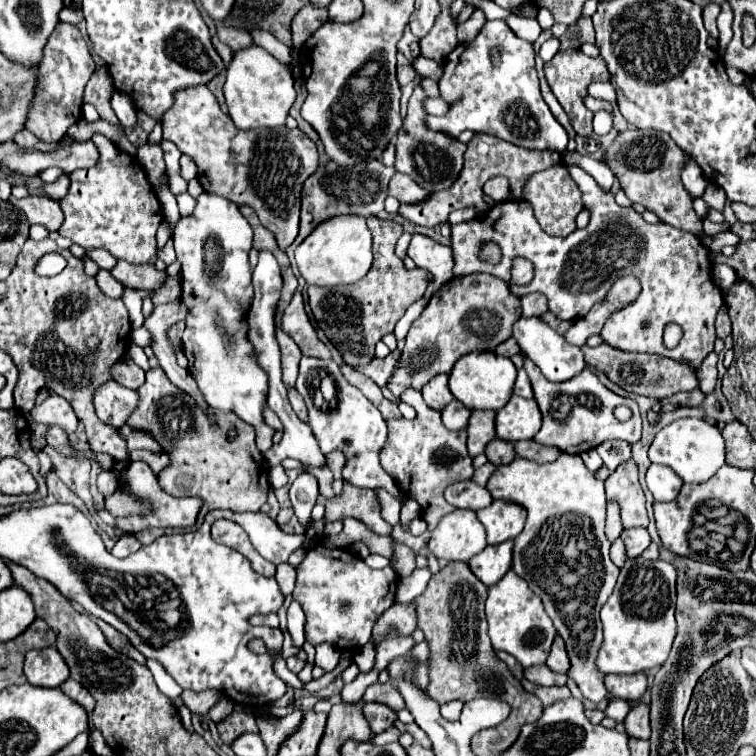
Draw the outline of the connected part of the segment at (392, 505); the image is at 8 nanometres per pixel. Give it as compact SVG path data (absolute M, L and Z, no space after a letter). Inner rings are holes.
M379 489L379 491L377 491L377 495L379 495L381 515L383 515L383 519L385 519L387 523L391 523L391 525L397 525L397 523L399 523L401 503L399 503L395 497L391 497L385 489Z

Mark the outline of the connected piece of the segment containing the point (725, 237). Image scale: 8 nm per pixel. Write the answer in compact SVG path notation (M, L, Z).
M732 231L718 233L714 236L710 250L715 253L720 253L725 245L736 246L738 243L739 237L737 237Z

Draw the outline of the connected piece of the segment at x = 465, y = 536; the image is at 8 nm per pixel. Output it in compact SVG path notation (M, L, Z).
M455 509L431 531L429 549L437 559L469 561L487 547L483 525L469 509Z

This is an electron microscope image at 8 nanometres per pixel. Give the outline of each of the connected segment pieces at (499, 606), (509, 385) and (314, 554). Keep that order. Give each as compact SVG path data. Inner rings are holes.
M507 571L507 575L499 583L495 583L495 587L489 587L485 615L495 651L507 651L523 667L545 663L557 631L549 615L545 613L541 599L527 587L527 583L523 583L523 579L519 579L519 575Z
M477 351L477 353L467 353L463 355L455 367L449 373L449 389L459 399L465 407L473 409L501 409L511 393L513 393L513 383L517 377L517 369L511 363L511 359L503 355L495 355L489 351Z
M317 541L305 551L305 557L301 565L297 567L297 585L293 591L293 599L301 603L303 613L307 617L305 623L305 637L311 645L321 645L321 643L331 643L339 651L357 651L367 645L371 639L371 629L379 615L395 603L395 591L397 591L399 577L391 567L385 569L369 569L363 559L355 557L351 551L341 549L341 547L331 547L325 541Z

